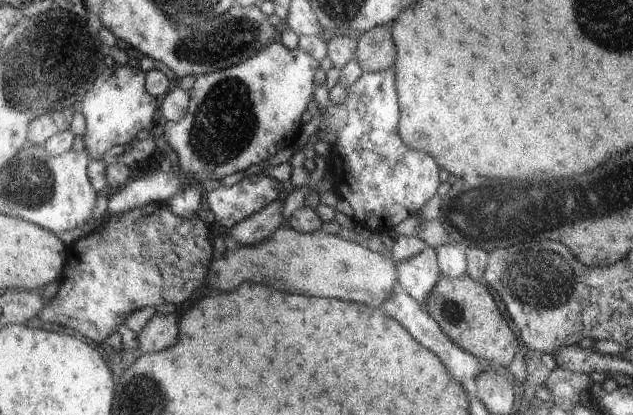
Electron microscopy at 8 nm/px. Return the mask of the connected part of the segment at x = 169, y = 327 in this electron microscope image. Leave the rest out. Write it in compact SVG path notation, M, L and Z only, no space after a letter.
M157 315L147 321L145 327L136 335L137 345L145 351L161 351L177 341L177 317Z

